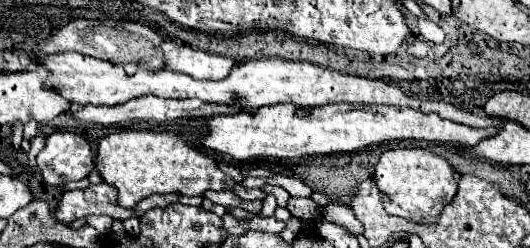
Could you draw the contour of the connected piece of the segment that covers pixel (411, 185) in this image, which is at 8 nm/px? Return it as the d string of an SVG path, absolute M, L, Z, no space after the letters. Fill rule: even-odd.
M403 148L403 150L387 150L381 154L375 166L375 184L389 198L389 206L385 206L387 214L403 216L407 220L419 222L435 222L439 210L453 200L457 194L455 172L449 162L429 150L421 148Z

